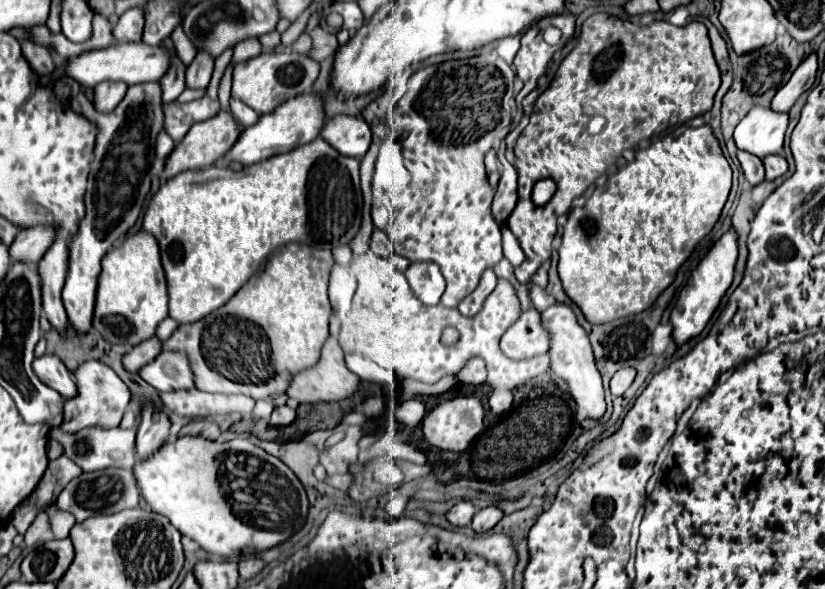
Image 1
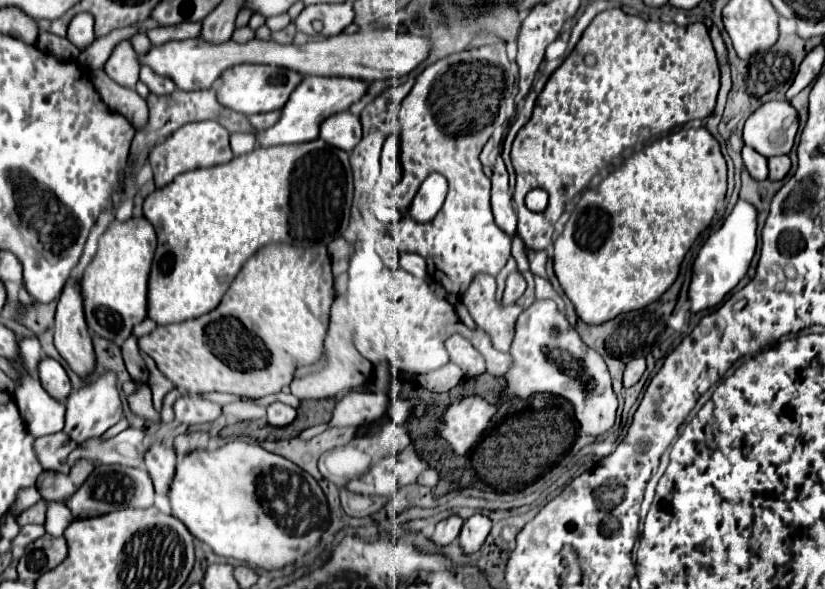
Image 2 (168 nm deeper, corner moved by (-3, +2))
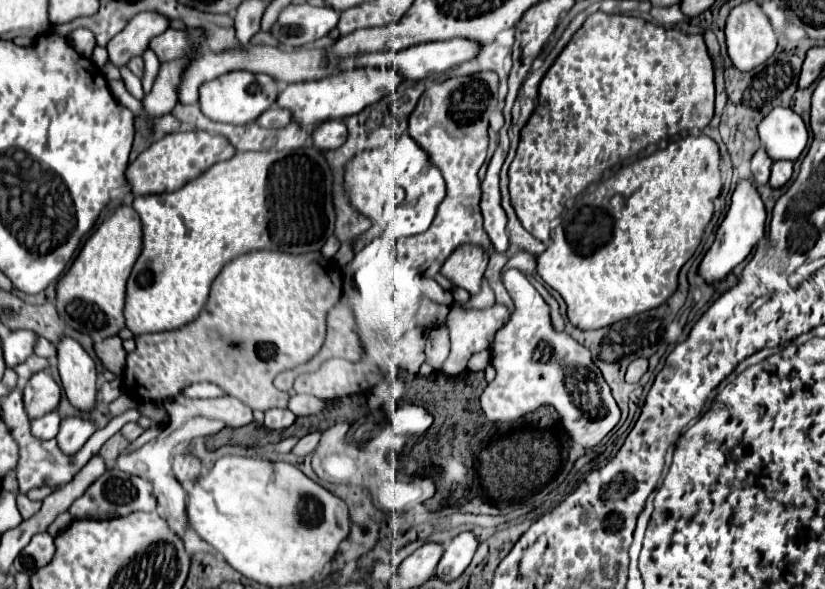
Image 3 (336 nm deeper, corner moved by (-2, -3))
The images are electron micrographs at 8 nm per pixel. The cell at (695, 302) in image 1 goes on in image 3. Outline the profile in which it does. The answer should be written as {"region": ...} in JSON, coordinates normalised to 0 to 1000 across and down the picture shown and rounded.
{"region":[[[907,297],[907,301],[895,307],[895,314],[892,314],[892,321],[887,328],[882,365],[880,365],[880,372],[875,375],[875,382],[873,382],[873,389],[868,396],[865,416],[861,419],[861,426],[856,430],[856,436],[848,447],[848,467],[863,484],[870,480],[873,474],[878,474],[890,457],[890,450],[899,447],[907,436],[907,430],[912,426],[912,419],[924,406],[926,375],[928,375],[926,345],[924,345],[921,331],[916,324],[912,297]]]}

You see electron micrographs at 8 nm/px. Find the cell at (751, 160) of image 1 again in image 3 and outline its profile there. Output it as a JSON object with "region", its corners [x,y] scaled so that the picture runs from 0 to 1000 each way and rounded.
{"region":[[[919,253],[919,260],[912,267],[912,301],[919,314],[928,314],[933,304],[933,284],[936,270],[926,253]]]}

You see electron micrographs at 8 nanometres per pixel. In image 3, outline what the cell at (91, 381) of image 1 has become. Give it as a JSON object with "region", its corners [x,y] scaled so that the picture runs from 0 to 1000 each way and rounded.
{"region":[[[99,708],[75,711],[73,732],[68,739],[73,766],[80,769],[80,772],[92,769],[114,732],[116,732],[116,725],[107,711],[99,711]]]}

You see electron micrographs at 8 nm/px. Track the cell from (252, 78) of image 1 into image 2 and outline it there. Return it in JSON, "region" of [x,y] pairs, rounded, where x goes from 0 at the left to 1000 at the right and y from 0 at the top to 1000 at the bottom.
{"region":[[[290,109],[290,112],[280,112],[278,119],[273,119],[268,126],[268,136],[270,143],[263,153],[265,177],[285,190],[292,190],[297,197],[304,197],[304,194],[341,187],[350,160],[367,136],[367,126],[350,119],[350,115],[341,115],[341,112],[326,112],[326,109]]]}

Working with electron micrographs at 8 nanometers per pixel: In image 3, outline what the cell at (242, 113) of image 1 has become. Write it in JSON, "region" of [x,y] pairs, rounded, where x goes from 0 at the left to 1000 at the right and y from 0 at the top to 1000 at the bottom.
{"region":[[[339,182],[325,185],[322,192],[318,192],[318,199],[313,199],[313,209],[318,216],[327,216],[327,219],[344,216],[344,212],[352,209],[352,188],[349,185],[339,185]]]}

